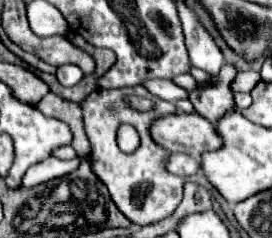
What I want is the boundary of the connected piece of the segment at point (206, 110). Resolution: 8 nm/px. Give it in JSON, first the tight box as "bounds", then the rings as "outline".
{"bounds":[190,64,238,124],"outline":[[[224,64],[218,76],[214,76],[210,82],[198,84],[198,88],[190,92],[190,102],[194,104],[196,112],[208,118],[212,124],[216,124],[232,110],[236,110],[234,96],[230,90],[230,84],[236,78],[236,74],[238,74],[236,66]]]}

